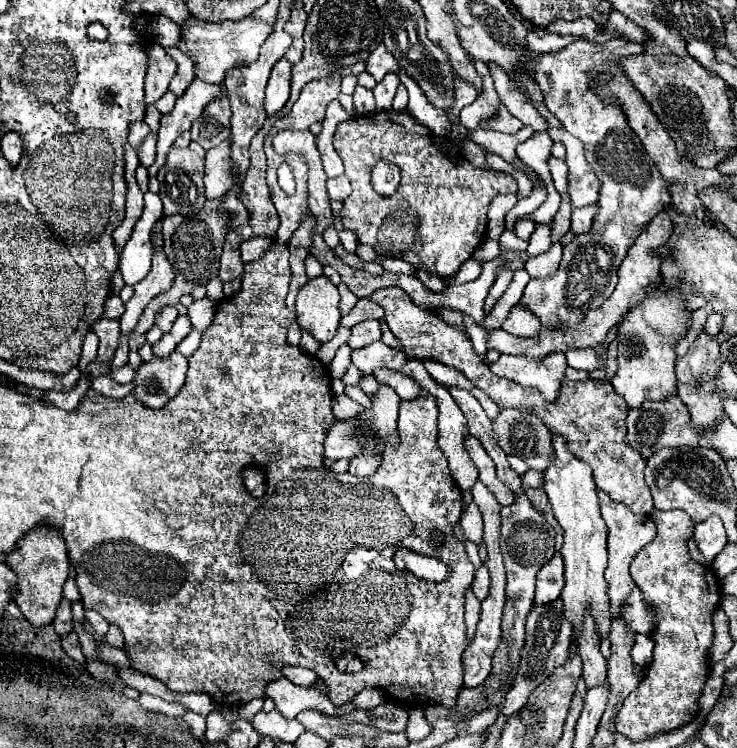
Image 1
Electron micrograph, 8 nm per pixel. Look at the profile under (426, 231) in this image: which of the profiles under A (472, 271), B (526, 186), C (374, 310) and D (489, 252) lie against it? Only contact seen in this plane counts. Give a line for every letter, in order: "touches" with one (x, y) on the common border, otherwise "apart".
A: touches (459, 269)
B: touches (515, 182)
C: apart
D: touches (478, 246)

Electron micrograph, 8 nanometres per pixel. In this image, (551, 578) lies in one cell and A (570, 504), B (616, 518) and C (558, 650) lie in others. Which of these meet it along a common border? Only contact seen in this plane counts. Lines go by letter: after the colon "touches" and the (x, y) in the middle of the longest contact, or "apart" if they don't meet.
A: touches (563, 574)
B: apart
C: touches (546, 603)

